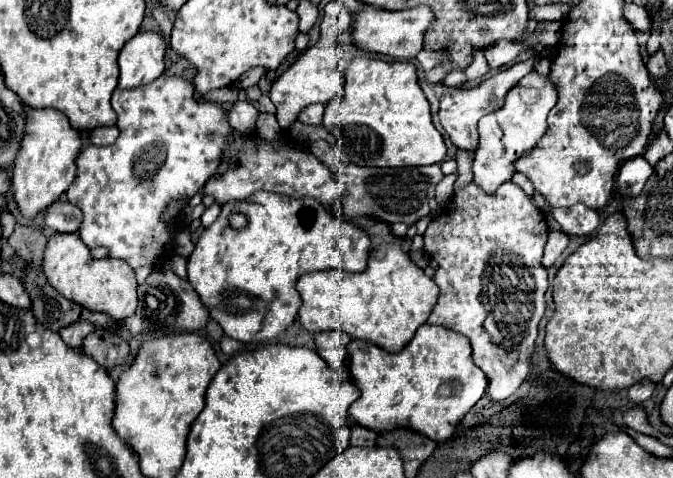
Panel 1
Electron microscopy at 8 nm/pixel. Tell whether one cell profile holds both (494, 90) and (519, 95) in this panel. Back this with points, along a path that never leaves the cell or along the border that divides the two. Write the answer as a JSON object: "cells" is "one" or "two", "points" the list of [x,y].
{"cells":"two","points":[[473,153],[476,151],[479,142],[478,122],[484,116],[500,110],[504,106],[508,92],[514,86],[517,86],[526,74],[533,71]]}

